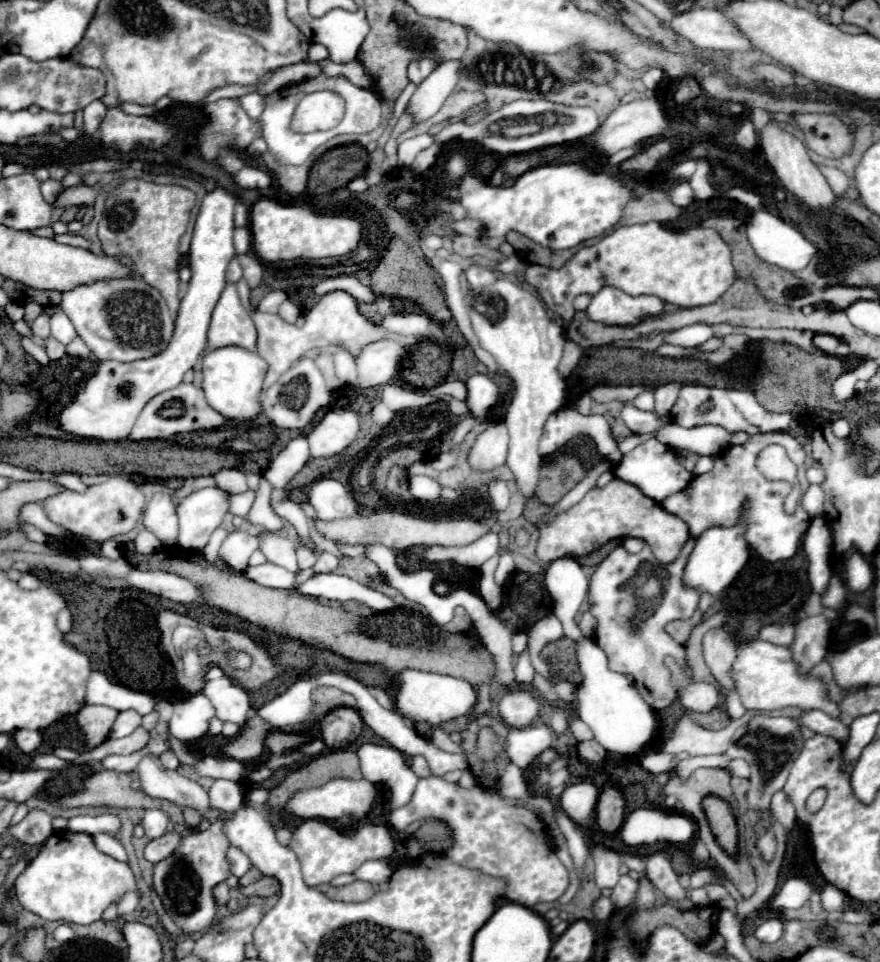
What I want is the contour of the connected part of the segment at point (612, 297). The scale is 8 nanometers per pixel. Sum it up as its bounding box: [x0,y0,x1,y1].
[586,286,664,324]

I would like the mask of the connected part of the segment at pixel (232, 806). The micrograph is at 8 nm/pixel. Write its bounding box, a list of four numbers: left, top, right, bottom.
[208,780,244,812]

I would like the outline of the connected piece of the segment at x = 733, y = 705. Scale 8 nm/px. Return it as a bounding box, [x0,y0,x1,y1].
[722,690,746,718]

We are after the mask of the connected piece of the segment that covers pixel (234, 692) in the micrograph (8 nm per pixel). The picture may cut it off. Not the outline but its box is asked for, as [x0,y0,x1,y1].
[204,666,250,726]

